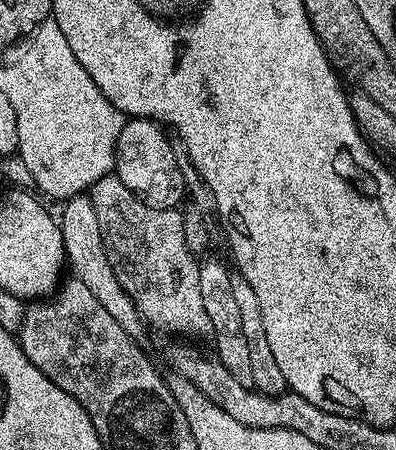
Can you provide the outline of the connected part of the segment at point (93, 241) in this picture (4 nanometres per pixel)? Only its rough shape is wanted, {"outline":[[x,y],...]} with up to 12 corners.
{"outline":[[90,194],[66,200],[58,224],[66,266],[125,333],[144,320],[105,253]]}

